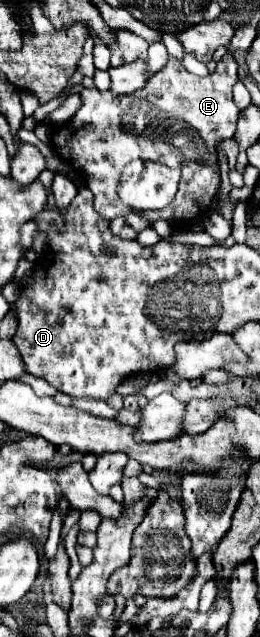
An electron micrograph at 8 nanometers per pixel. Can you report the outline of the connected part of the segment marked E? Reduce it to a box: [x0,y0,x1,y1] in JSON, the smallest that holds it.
[51,53,241,221]

